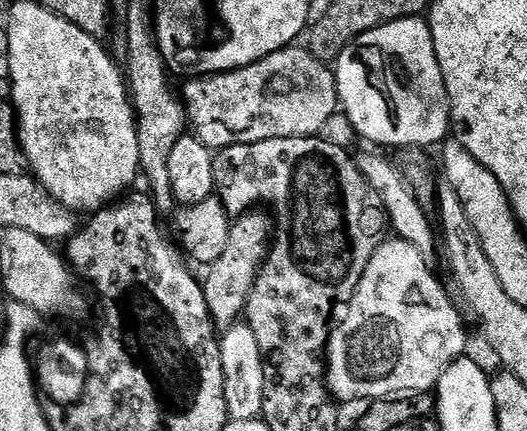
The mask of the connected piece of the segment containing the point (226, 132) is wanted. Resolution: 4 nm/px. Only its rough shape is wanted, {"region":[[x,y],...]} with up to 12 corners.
{"region":[[289,45],[182,91],[210,149],[315,136],[336,76]]}

